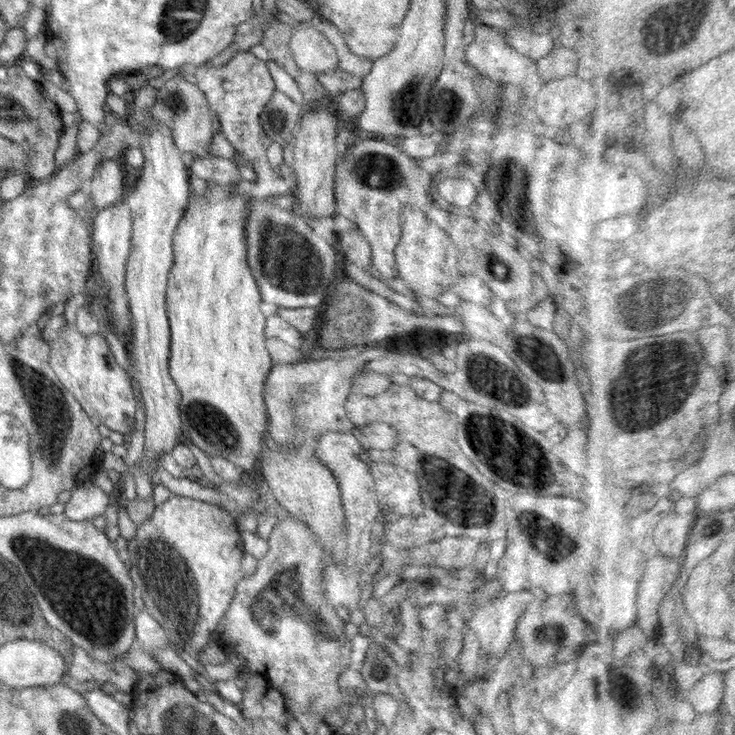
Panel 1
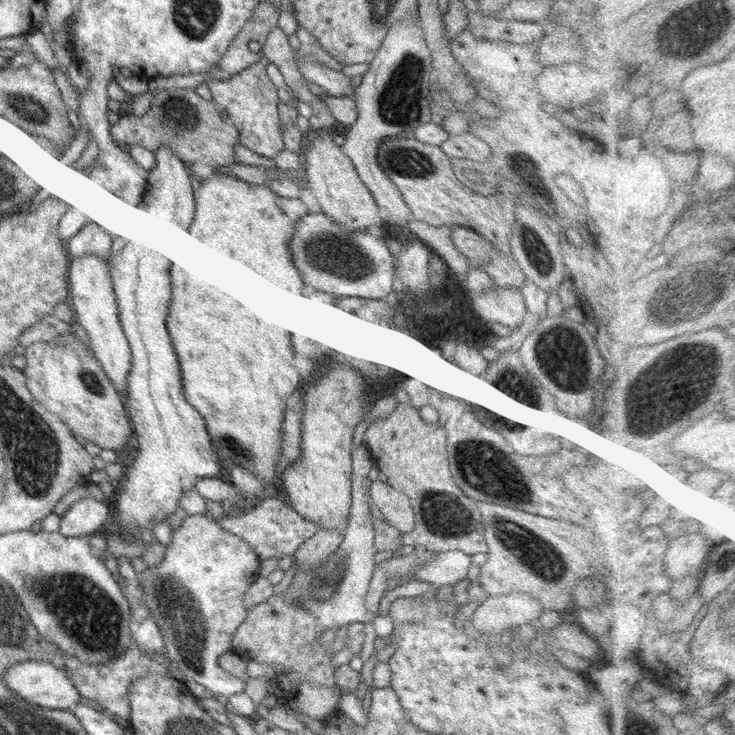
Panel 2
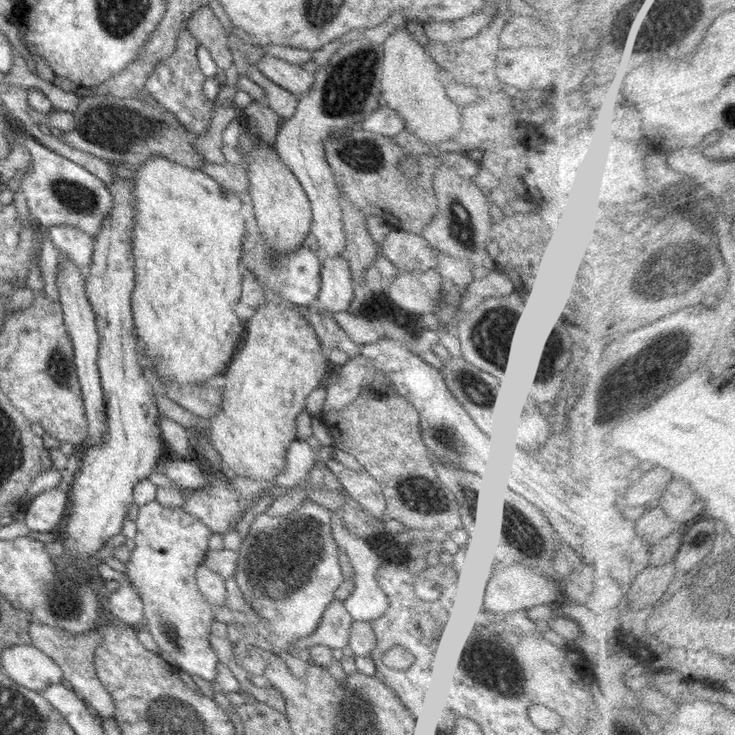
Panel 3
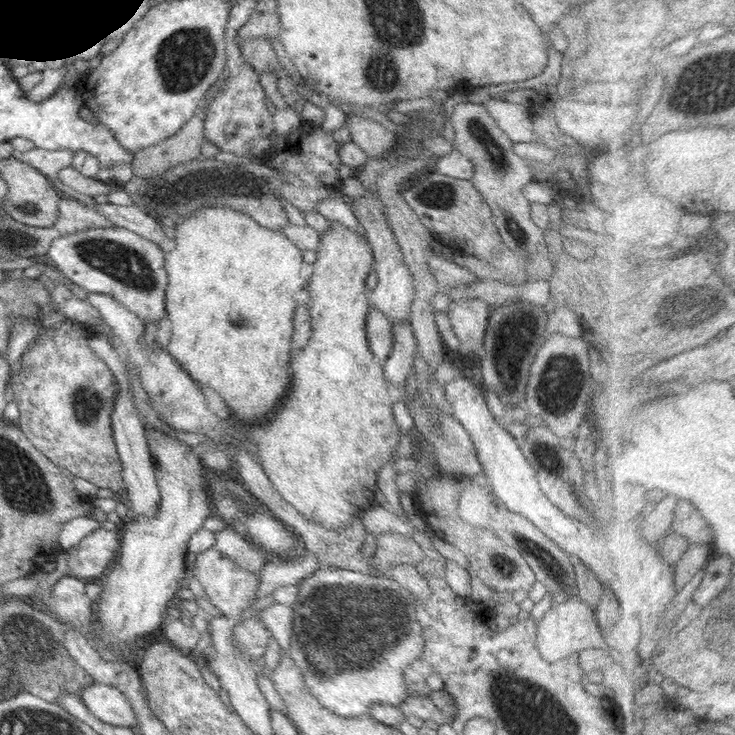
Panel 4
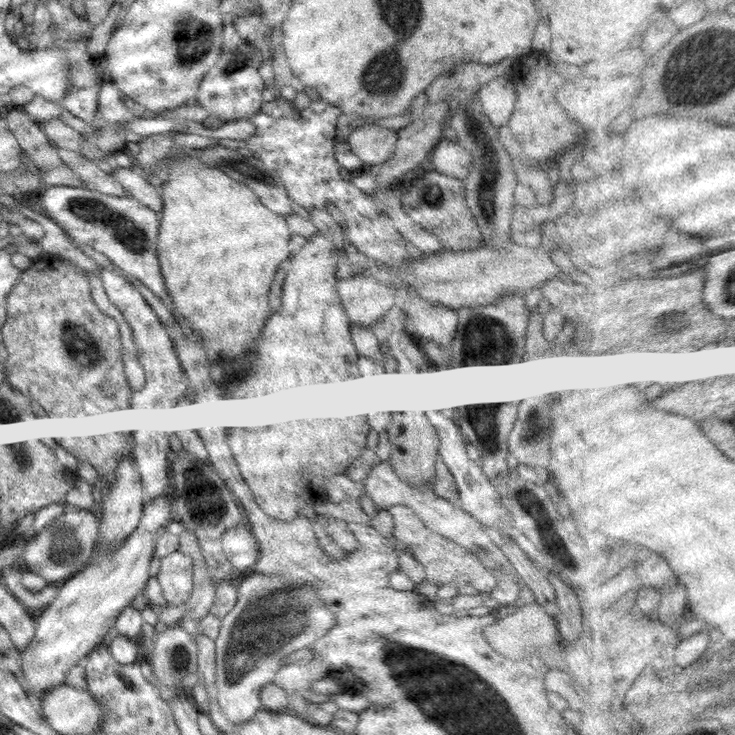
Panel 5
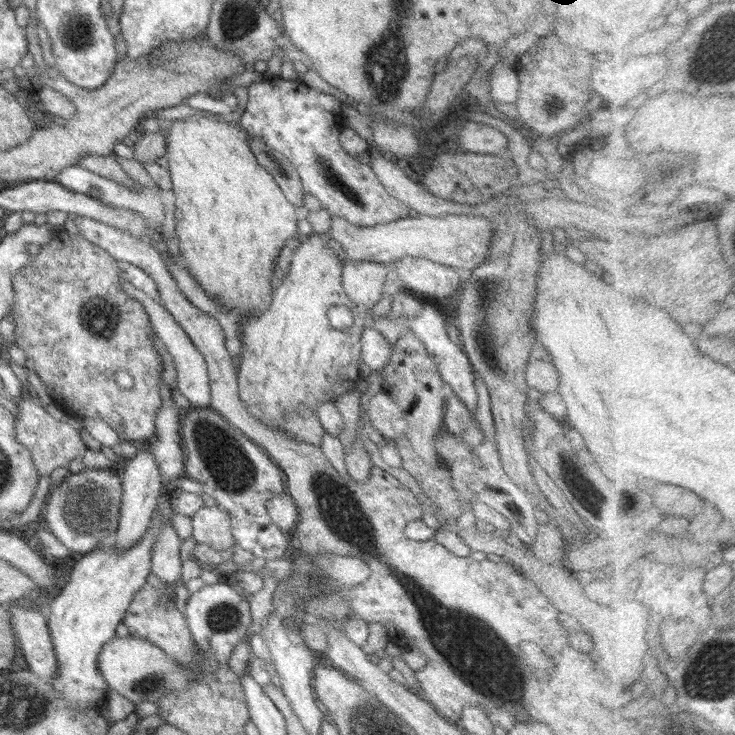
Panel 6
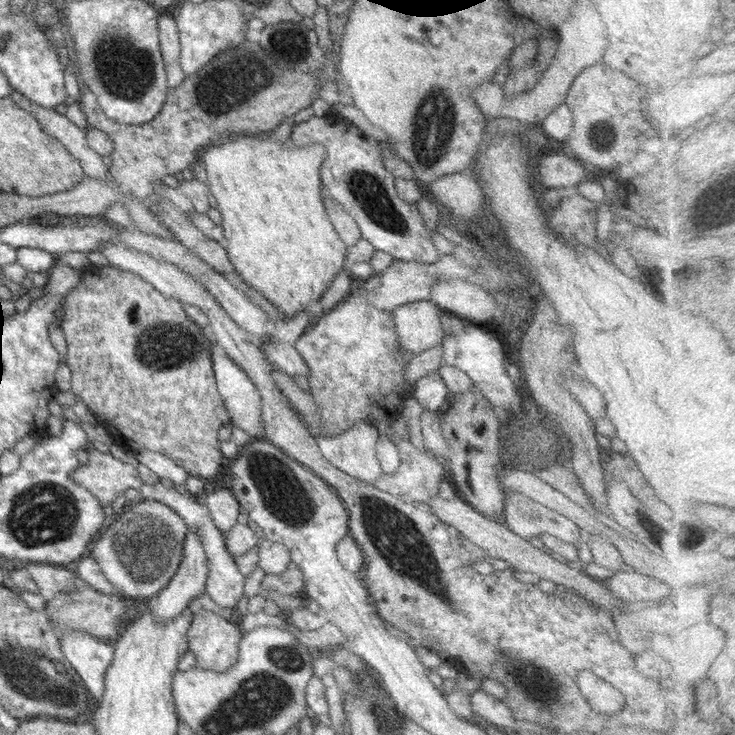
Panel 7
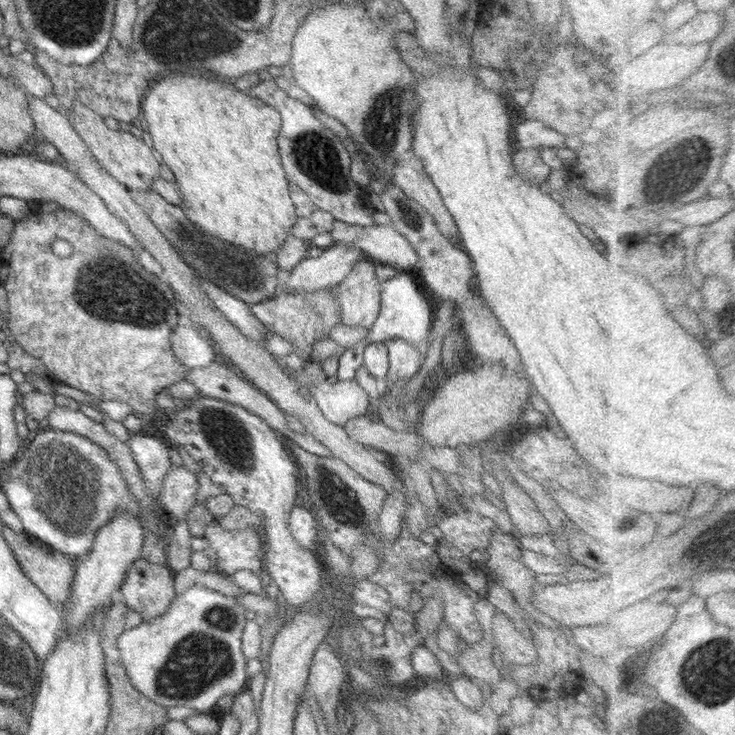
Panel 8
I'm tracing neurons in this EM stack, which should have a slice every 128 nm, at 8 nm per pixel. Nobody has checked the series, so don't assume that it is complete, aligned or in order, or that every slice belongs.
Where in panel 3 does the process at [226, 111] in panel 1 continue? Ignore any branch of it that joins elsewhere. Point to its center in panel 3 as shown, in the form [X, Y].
[177, 83]

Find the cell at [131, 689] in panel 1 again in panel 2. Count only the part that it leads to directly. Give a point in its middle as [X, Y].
[108, 683]

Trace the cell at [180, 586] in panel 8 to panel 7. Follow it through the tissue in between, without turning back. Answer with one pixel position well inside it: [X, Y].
[328, 638]

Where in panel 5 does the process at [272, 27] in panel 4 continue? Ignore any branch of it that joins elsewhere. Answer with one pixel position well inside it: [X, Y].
[277, 2]

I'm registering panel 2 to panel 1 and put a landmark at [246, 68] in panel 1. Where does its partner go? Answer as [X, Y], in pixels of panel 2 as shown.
[253, 83]

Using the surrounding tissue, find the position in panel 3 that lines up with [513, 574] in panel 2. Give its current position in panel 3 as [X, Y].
[511, 565]

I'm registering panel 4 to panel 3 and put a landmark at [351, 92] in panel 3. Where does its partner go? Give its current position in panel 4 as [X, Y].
[420, 141]

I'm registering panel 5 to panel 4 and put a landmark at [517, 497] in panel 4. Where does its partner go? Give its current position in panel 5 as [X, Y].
[486, 519]

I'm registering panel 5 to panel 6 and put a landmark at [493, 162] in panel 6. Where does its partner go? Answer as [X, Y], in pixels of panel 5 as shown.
[483, 192]

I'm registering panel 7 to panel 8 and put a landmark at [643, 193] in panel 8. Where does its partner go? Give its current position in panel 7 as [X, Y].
[694, 227]

